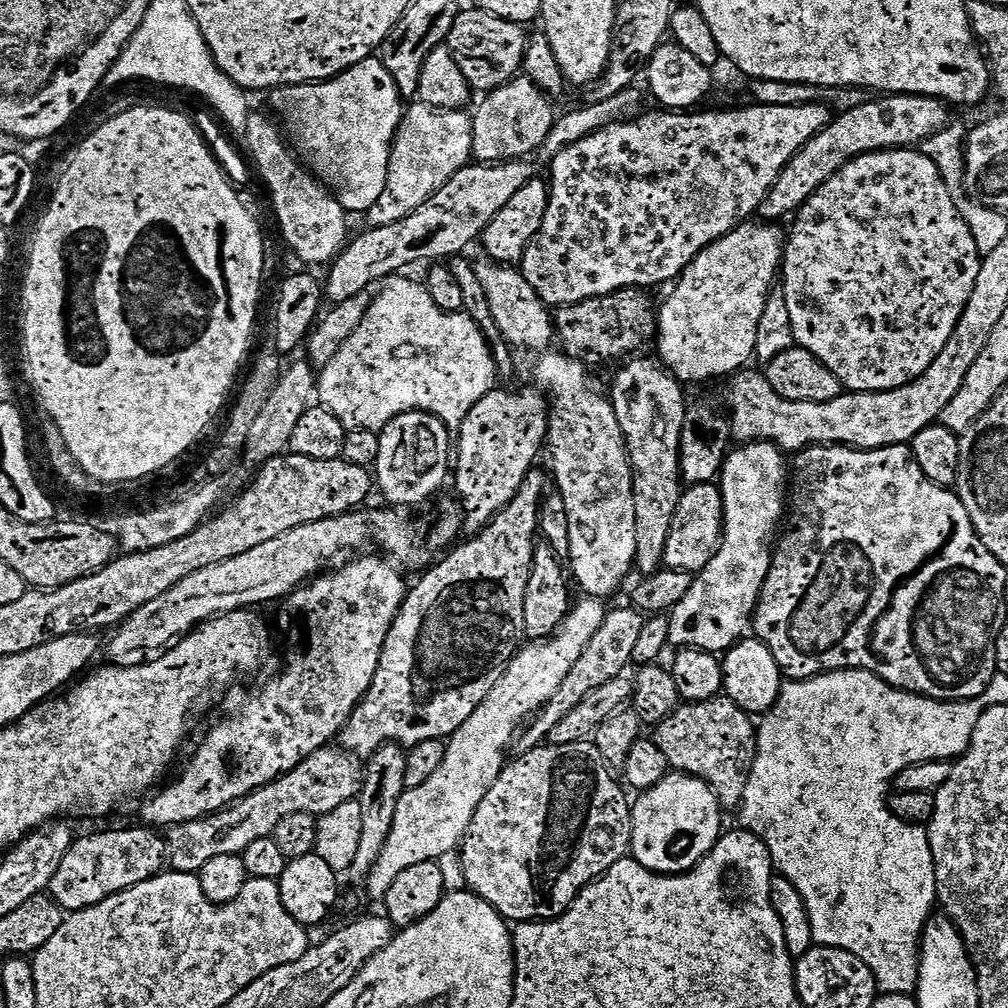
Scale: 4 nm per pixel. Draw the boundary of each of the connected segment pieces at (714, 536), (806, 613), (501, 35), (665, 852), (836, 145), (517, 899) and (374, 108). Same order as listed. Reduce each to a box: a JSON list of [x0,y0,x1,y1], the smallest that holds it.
[[663,483,724,574],[750,444,1006,702],[446,6,529,94],[631,774,721,874],[758,94,949,222],[458,743,588,922],[271,58,406,213]]

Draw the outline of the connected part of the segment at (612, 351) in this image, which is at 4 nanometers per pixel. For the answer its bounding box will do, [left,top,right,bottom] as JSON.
[554,288,658,365]

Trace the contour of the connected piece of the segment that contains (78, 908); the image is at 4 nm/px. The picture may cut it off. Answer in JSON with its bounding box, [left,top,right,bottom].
[47,827,166,913]

